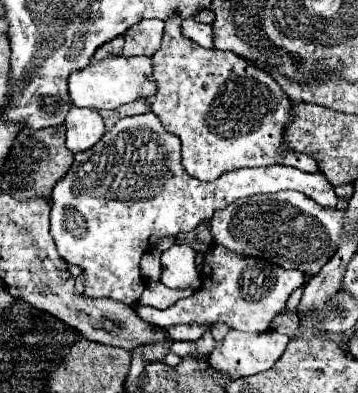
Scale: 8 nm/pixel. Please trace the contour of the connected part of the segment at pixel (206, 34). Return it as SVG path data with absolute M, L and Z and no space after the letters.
M187 17L187 19L183 19L183 23L181 23L181 33L183 33L187 39L195 41L197 45L201 45L201 47L207 47L207 49L213 47L211 25L201 23L201 21L197 21L195 17Z

